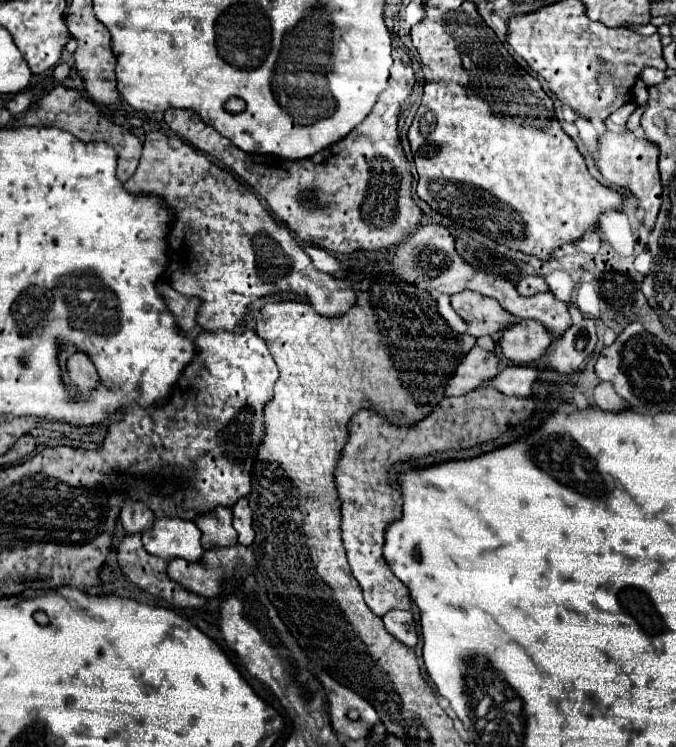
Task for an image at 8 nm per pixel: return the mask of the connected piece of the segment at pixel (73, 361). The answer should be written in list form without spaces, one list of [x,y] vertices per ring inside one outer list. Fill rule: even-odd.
[[[74,352],[68,358],[68,376],[78,386],[80,394],[90,394],[96,388],[96,384],[100,382],[100,376],[98,376],[92,360],[84,352]]]

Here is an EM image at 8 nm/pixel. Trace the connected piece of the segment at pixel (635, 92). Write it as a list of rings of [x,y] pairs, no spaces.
[[[639,78],[632,87],[632,100],[639,106],[645,105],[649,98],[648,89],[649,87]]]

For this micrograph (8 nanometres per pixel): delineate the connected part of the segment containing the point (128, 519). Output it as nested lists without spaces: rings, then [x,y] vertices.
[[[128,502],[122,508],[120,518],[122,518],[122,526],[124,526],[126,534],[142,534],[154,522],[152,510],[146,510],[146,506],[140,502]]]

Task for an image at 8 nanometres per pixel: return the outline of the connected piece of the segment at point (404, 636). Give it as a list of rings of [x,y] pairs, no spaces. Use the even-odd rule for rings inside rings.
[[[392,610],[388,614],[382,616],[386,630],[398,638],[402,644],[406,646],[416,646],[418,642],[418,632],[416,632],[416,624],[414,624],[414,614],[410,610]]]

